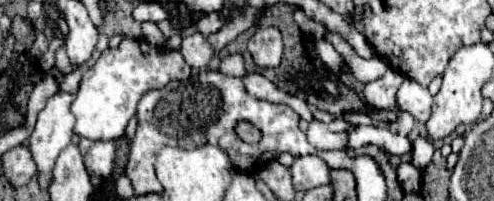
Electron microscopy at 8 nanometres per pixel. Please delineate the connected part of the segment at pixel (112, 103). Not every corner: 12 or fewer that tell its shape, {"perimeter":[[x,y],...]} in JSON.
{"perimeter":[[124,38],[84,74],[74,132],[118,140],[140,96],[188,80],[180,52]]}

